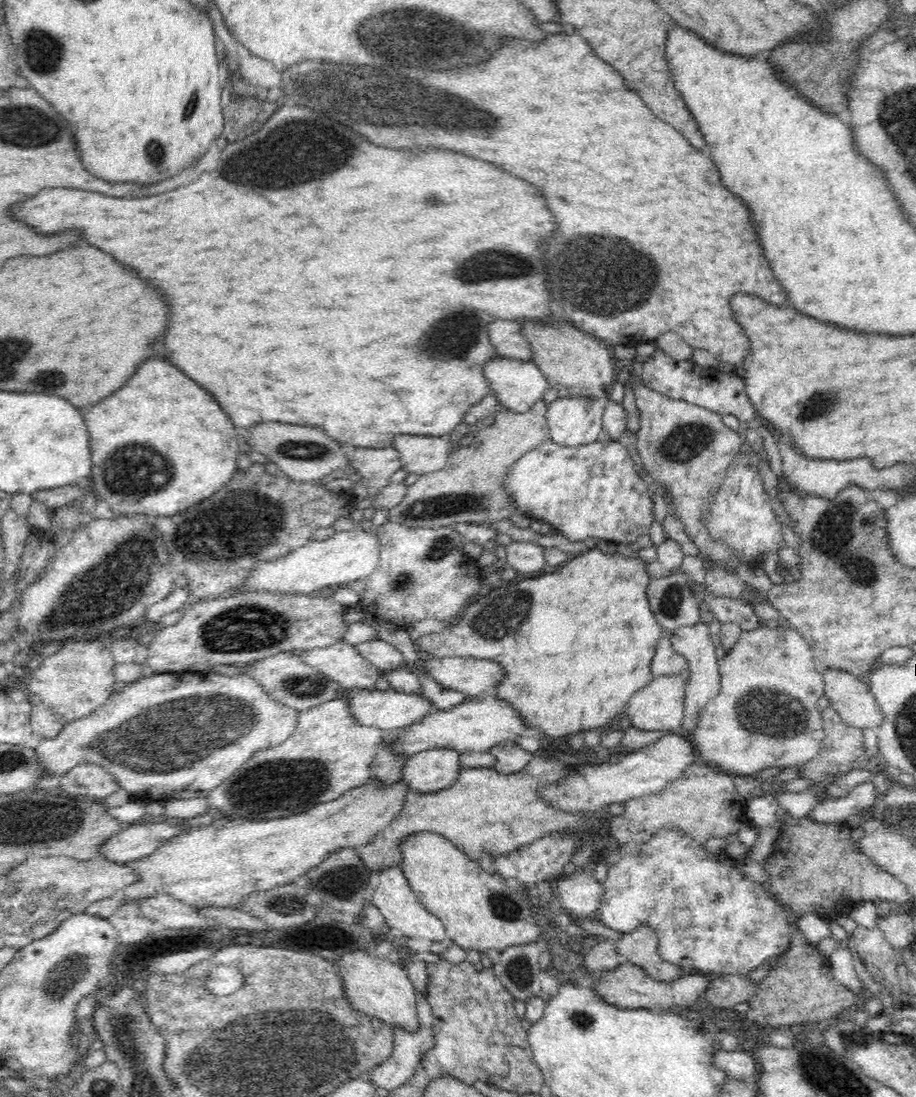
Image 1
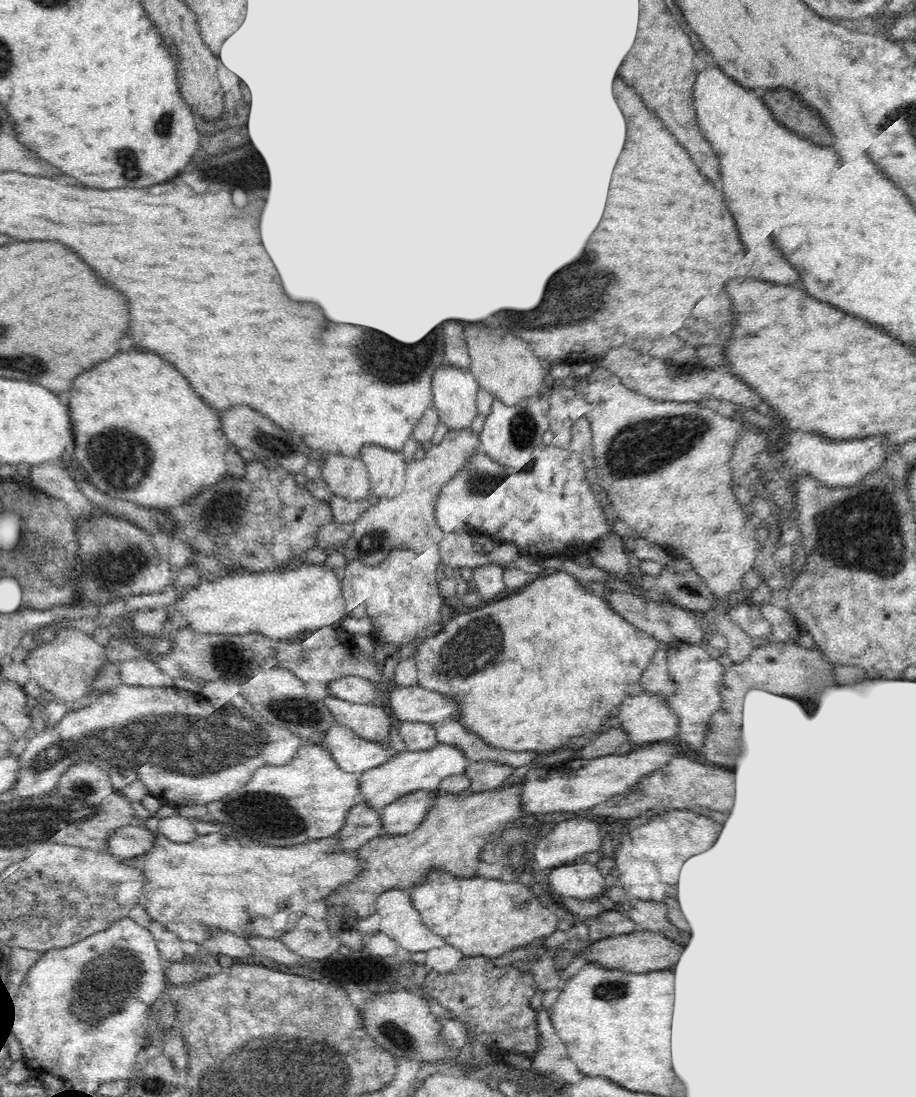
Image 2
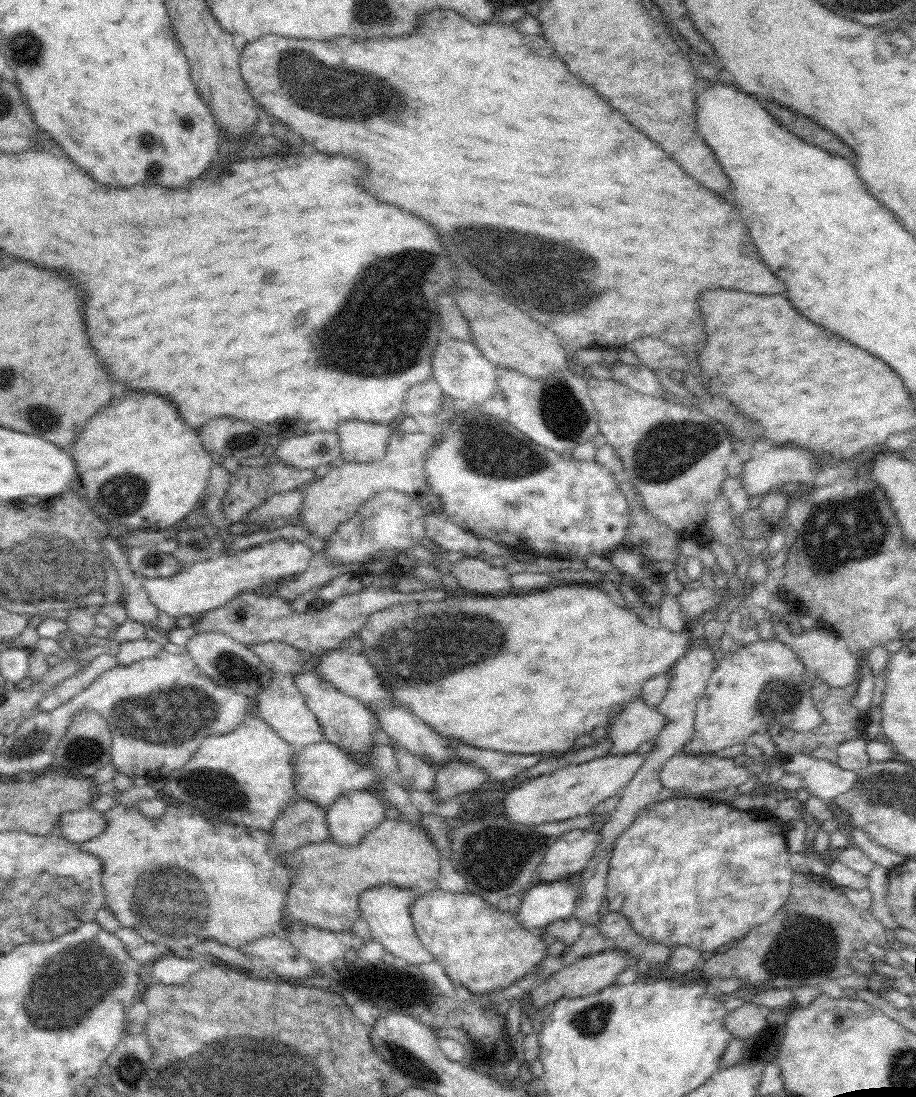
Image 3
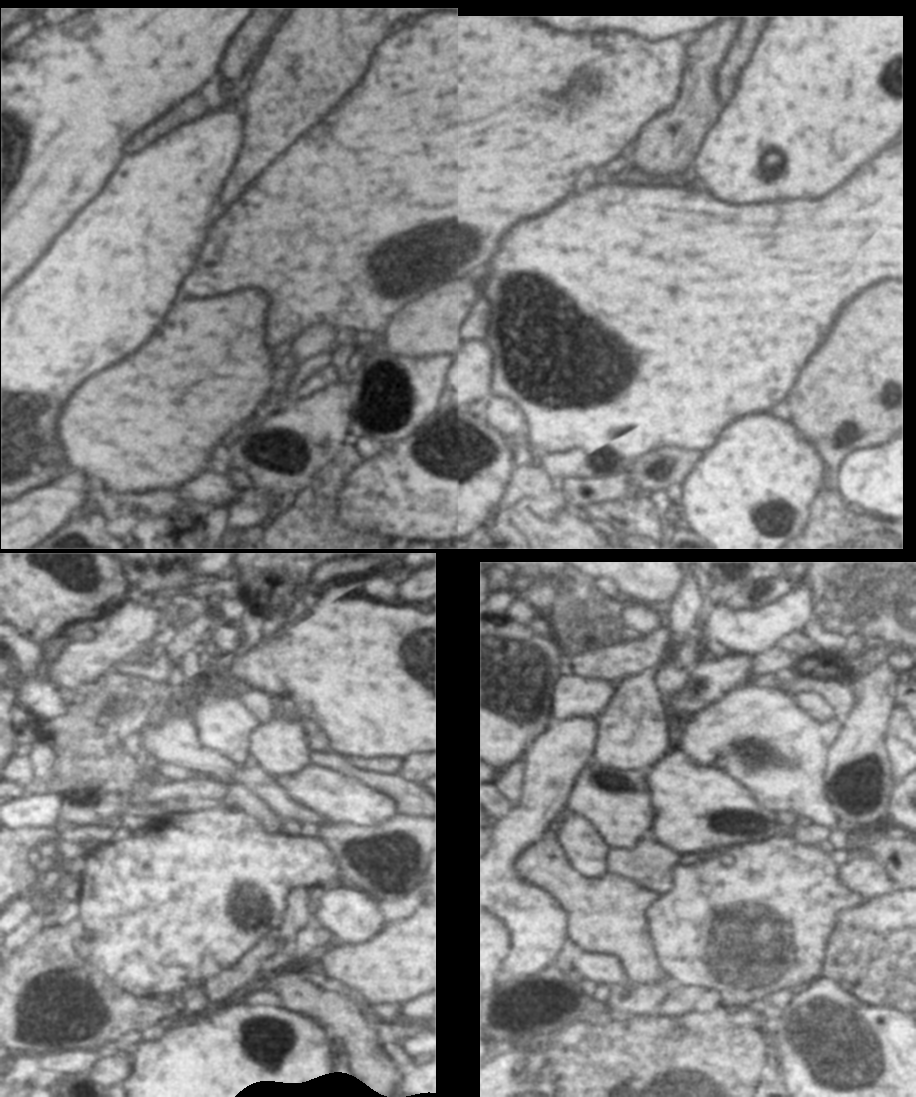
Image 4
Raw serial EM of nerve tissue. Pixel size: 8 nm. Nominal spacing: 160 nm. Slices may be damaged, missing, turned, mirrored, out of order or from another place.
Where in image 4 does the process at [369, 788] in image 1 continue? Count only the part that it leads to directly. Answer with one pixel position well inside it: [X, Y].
[757, 927]

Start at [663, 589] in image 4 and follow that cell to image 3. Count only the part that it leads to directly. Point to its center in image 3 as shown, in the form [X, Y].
[330, 501]

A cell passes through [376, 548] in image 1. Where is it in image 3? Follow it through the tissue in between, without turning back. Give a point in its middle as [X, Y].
[199, 588]

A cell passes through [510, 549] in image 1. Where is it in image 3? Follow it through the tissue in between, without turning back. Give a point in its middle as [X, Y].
[482, 577]

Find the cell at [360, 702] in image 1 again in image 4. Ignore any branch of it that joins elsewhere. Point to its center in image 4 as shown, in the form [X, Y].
[632, 734]

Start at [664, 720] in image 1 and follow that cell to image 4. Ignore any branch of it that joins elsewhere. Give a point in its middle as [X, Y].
[280, 747]

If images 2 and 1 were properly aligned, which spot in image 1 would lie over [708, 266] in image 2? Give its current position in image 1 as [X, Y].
[713, 254]

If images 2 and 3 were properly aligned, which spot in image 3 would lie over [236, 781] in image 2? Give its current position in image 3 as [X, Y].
[206, 757]

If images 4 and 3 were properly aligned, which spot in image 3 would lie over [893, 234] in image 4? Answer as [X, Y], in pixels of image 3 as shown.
[4, 216]

